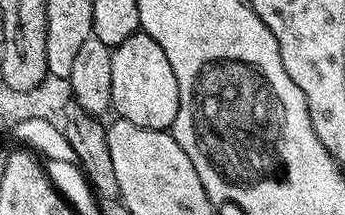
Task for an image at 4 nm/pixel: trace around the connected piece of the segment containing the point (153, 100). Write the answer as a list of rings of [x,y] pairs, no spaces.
[[[144,33],[127,37],[123,45],[112,48],[112,53],[112,110],[117,111],[120,118],[152,131],[172,128],[179,113],[179,85],[175,81],[175,69],[171,69],[171,61],[167,61],[167,53],[163,53],[153,38]]]

